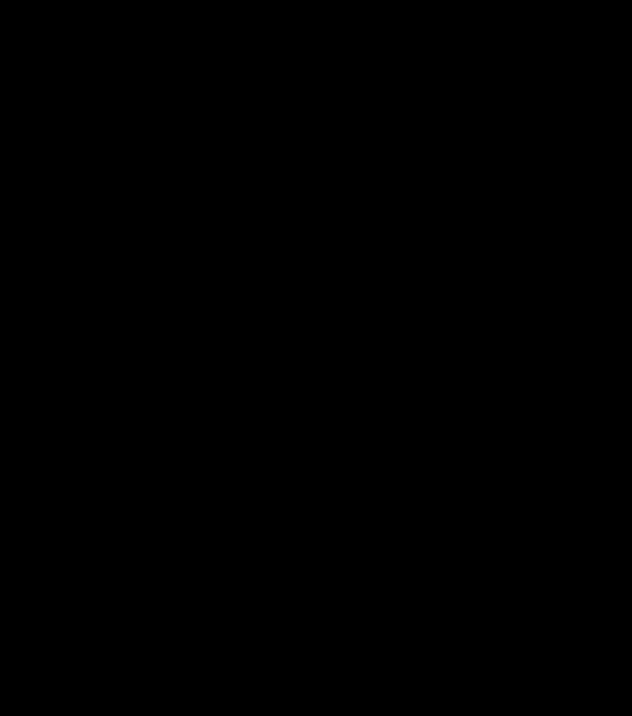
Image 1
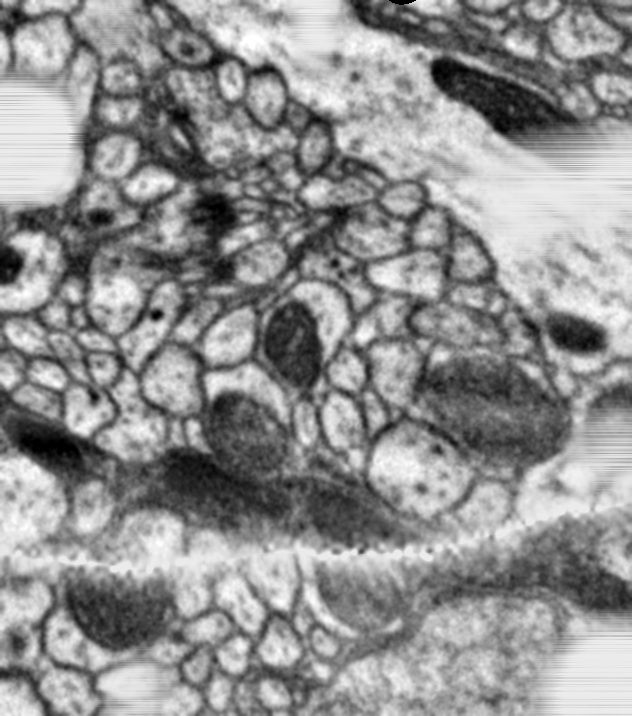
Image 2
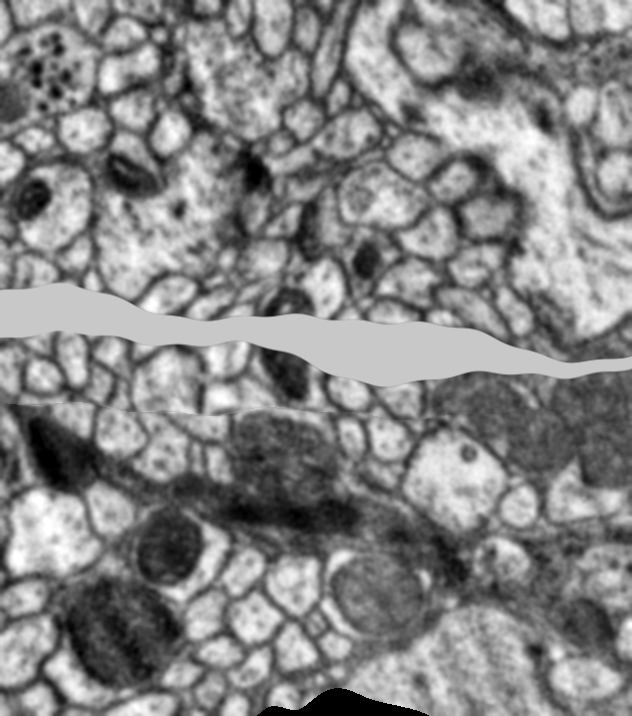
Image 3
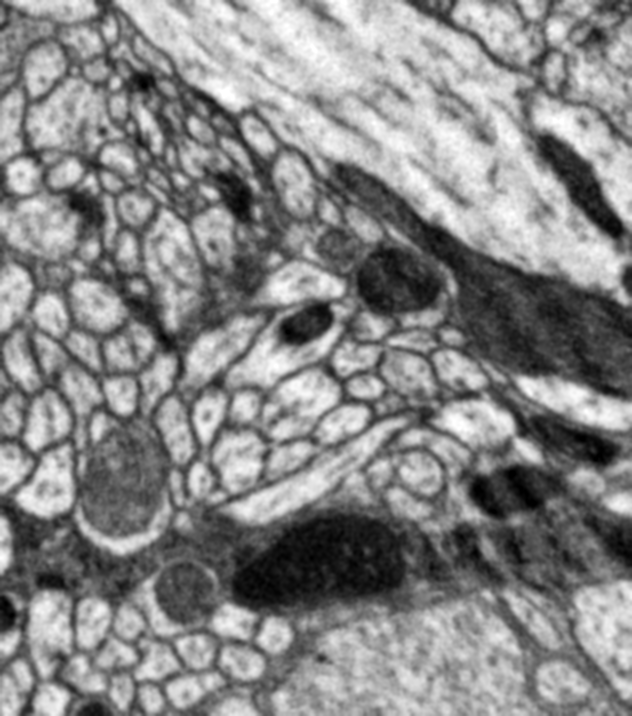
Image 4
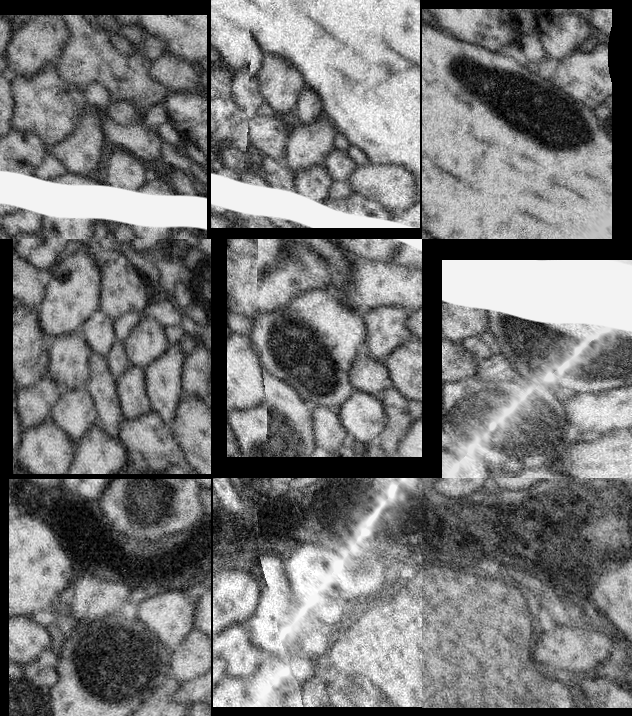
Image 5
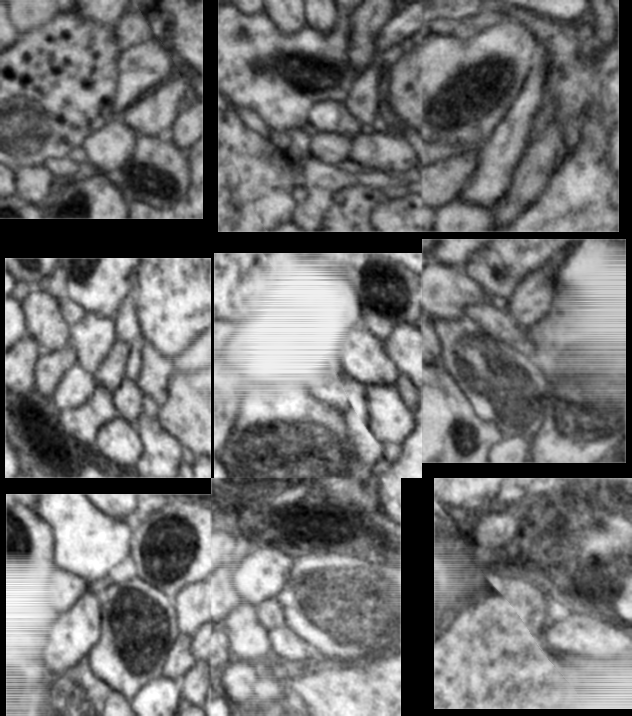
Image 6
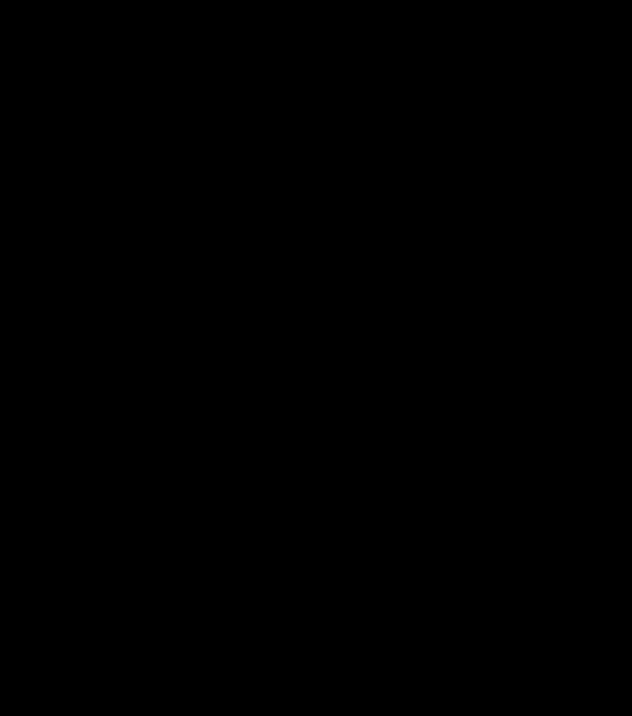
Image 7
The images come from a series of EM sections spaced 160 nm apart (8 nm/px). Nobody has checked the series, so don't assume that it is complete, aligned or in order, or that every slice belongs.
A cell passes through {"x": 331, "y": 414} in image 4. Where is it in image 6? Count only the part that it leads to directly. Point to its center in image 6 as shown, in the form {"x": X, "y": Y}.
{"x": 389, "y": 418}

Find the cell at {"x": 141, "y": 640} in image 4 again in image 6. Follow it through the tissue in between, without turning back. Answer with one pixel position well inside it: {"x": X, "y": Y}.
{"x": 215, "y": 594}

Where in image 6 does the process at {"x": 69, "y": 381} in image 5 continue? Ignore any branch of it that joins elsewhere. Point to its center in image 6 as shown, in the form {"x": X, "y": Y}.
{"x": 94, "y": 338}

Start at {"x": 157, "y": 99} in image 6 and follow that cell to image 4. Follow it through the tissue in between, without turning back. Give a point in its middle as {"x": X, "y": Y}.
{"x": 121, "y": 158}

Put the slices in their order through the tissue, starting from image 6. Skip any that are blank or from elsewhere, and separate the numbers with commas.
6, 3, 2, 5, 4

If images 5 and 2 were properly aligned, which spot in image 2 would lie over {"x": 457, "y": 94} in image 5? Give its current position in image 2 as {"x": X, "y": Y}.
{"x": 457, "y": 103}

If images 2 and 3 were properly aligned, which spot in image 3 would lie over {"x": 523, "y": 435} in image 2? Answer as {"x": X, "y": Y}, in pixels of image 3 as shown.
{"x": 535, "y": 447}

